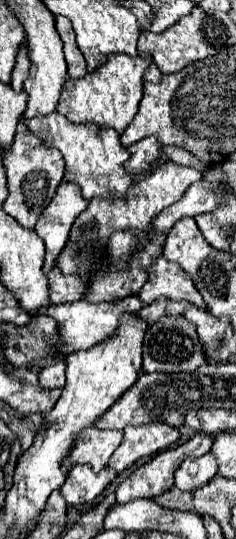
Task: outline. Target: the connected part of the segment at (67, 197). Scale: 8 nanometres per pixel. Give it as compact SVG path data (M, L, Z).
M63 180L55 198L49 202L49 206L43 210L43 214L37 218L35 232L41 236L41 240L47 246L45 264L43 264L45 274L55 266L59 254L63 252L63 248L67 244L67 236L71 232L75 218L81 212L85 212L87 204L89 204L89 200L85 200L81 196L81 188L77 184Z

